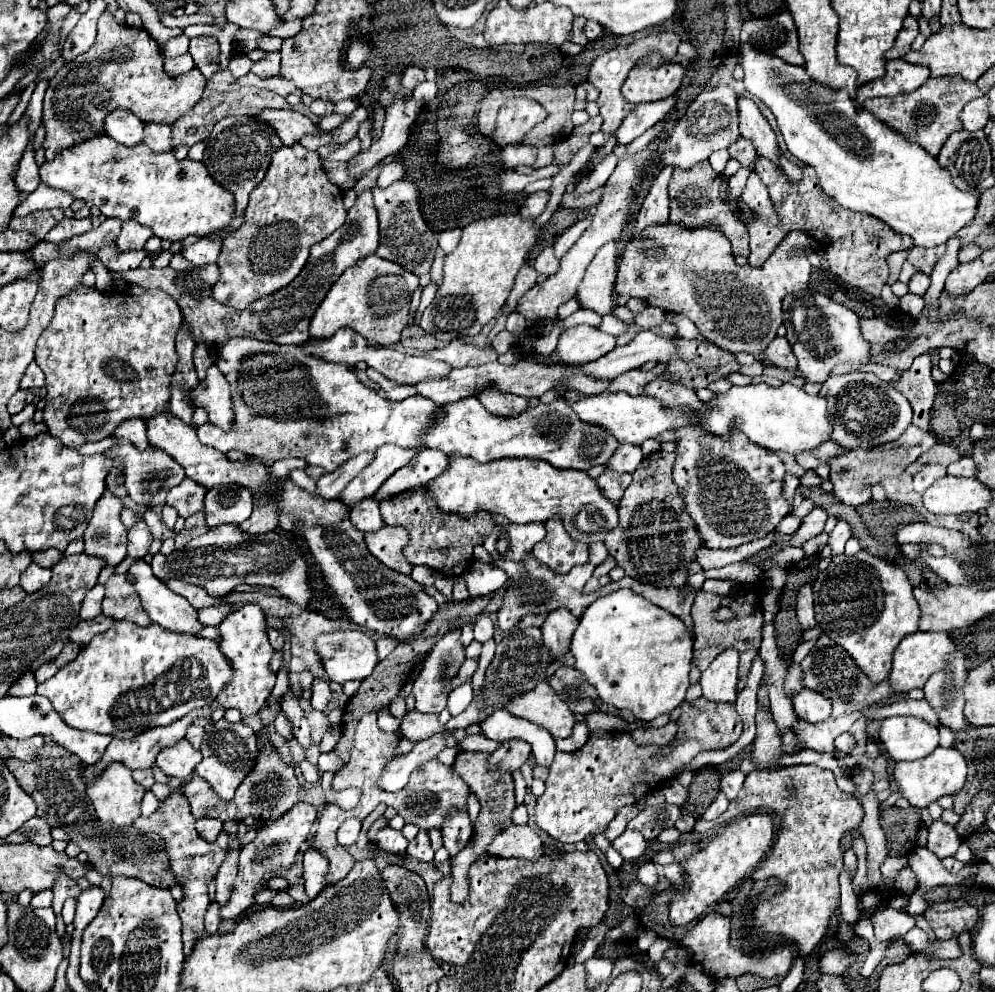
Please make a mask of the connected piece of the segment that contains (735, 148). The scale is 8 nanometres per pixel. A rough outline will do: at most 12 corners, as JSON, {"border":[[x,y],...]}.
{"border":[[739,140],[729,148],[731,158],[753,170],[757,154],[749,140]]}

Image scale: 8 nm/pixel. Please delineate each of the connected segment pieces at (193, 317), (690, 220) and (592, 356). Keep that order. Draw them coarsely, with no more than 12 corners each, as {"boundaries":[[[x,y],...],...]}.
{"boundaries":[[[371,190],[283,290],[233,310],[197,272],[117,280],[167,290],[199,342],[309,340],[333,282],[379,246]],[[707,162],[675,168],[671,216],[689,228],[719,228],[735,256],[749,236],[721,194]],[[593,326],[563,328],[551,364],[583,366],[615,348]]]}

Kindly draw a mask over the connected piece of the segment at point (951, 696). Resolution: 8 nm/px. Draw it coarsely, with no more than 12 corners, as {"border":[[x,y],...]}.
{"border":[[957,650],[945,670],[925,684],[939,722],[965,730],[963,686],[967,666]]}

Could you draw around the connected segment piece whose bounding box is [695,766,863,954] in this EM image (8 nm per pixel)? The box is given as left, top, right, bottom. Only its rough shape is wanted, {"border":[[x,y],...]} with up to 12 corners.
{"border":[[817,766],[727,772],[733,812],[766,811],[751,878],[785,889],[753,932],[811,954],[839,910],[845,830],[861,804]]}

